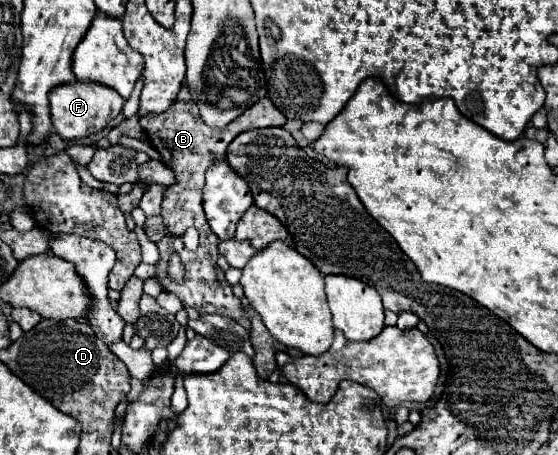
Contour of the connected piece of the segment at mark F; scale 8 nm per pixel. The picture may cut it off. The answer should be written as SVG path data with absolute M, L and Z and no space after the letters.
M74 80L68 84L58 84L58 88L52 88L50 92L52 126L64 140L84 138L102 130L112 118L120 114L122 106L124 106L124 98L118 92L112 92L112 88L104 88L92 82Z

